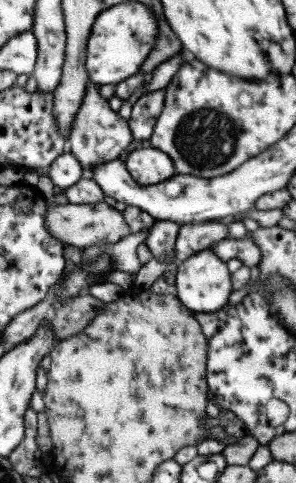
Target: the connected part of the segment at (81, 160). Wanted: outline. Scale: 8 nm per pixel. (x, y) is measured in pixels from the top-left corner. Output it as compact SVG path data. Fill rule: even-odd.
M88 82L86 95L80 102L75 120L71 123L71 132L68 134L70 153L75 156L83 172L90 178L92 178L92 166L117 159L133 140L128 121L109 107L108 100L101 97L99 88L98 84Z

